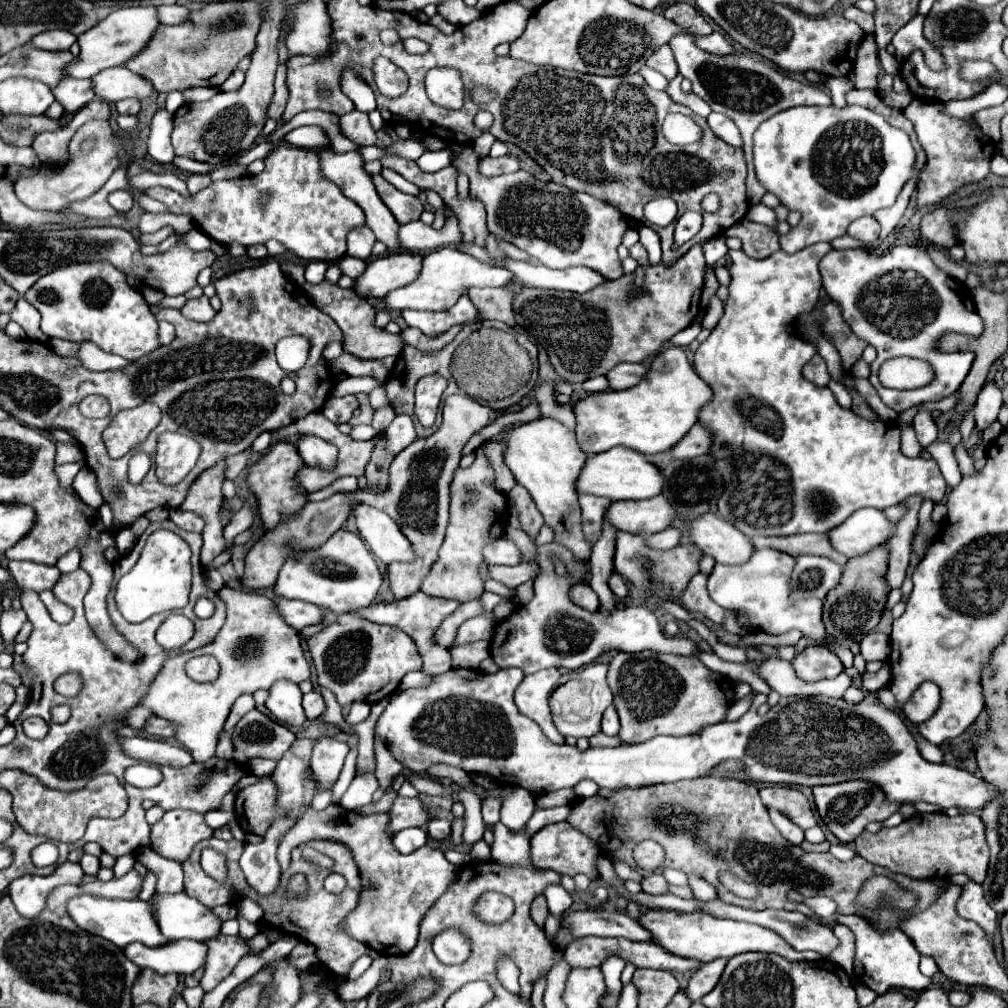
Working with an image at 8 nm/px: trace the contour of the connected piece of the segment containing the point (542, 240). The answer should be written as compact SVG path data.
M467 146L453 165L458 165L471 180L469 196L485 204L491 234L525 250L547 268L587 266L607 280L617 280L623 274L617 246L629 222L611 204L553 182L539 182L525 170L487 178L477 170L478 161L473 148Z

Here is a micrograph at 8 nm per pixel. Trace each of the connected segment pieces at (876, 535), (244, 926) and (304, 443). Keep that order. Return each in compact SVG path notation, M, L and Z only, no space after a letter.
M861 508L859 512L853 512L839 528L827 532L827 536L837 552L853 558L885 544L893 536L893 524L881 510Z
M238 915L237 920L239 922L239 934L245 939L250 939L259 932L256 924L250 923L243 916Z
M301 436L297 450L307 466L331 470L337 464L337 448L317 436Z

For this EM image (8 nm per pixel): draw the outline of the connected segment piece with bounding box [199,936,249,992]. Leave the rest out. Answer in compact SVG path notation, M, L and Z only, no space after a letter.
M215 936L205 942L207 944L207 964L205 974L201 978L203 990L215 988L241 960L241 956L249 954L249 948L241 936Z

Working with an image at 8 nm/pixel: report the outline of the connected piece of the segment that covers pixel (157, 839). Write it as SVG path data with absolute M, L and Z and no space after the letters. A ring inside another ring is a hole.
M169 810L151 828L151 848L173 860L185 860L199 840L211 838L213 830L205 824L203 814L191 810Z

